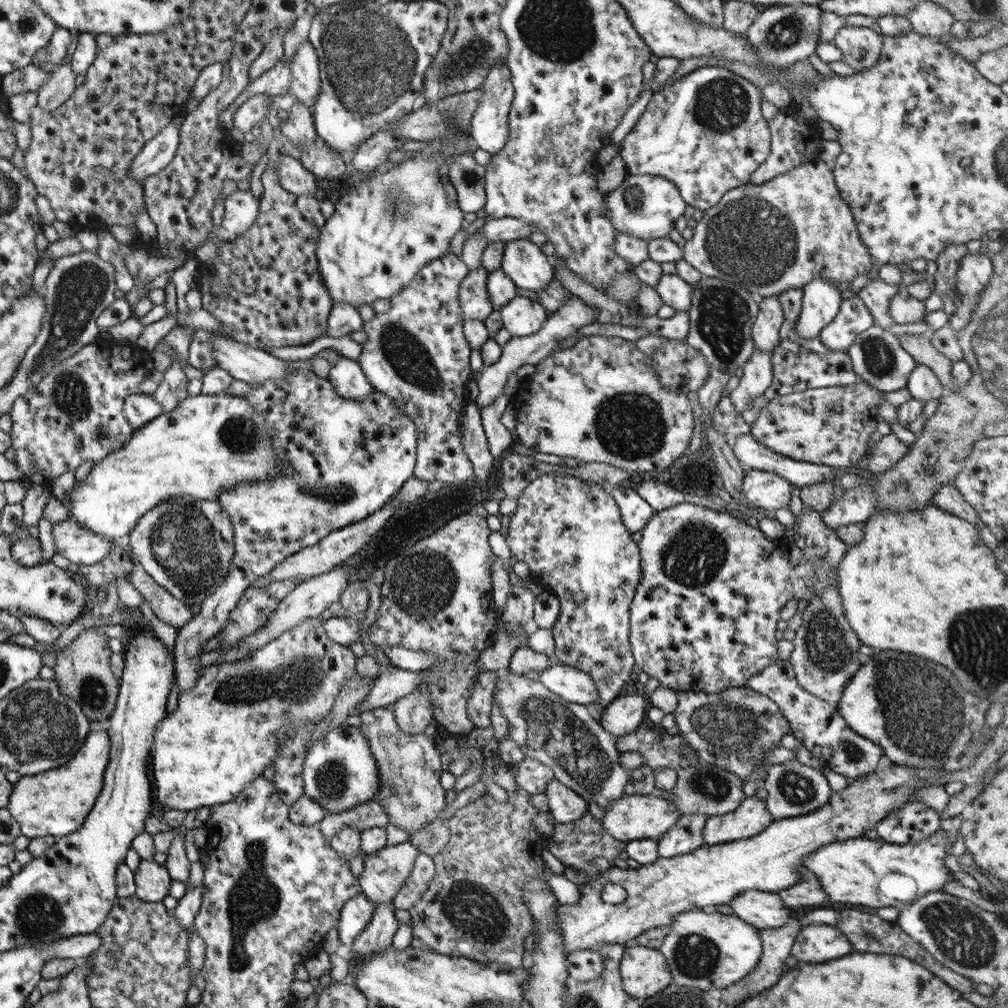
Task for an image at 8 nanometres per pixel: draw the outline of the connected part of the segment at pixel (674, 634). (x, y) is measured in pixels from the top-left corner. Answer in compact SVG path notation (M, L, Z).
M686 501L663 510L652 511L650 519L647 520L647 524L641 530L641 541L637 545L640 579L639 584L636 584L628 608L630 651L634 663L641 668L641 672L644 672L649 679L655 679L659 683L659 687L672 689L674 692L691 691L713 694L728 690L728 688L739 688L748 684L747 681L753 675L778 659L777 643L773 632L775 624L779 620L779 611L783 608L783 605L789 600L798 600L800 597L808 602L811 597L818 595L834 581L832 580L832 574L835 573L835 568L829 566L824 560L813 561L810 558L802 557L797 565L791 565L790 567L787 559L784 559L782 555L783 550L790 546L788 541L785 542L784 547L783 542L768 540L758 529L751 528L743 521L731 517L728 512L719 513Z

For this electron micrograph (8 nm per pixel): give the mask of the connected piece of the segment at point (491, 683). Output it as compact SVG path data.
M485 670L479 672L474 680L474 686L467 699L466 713L475 728L490 726L490 704L496 686L495 674L497 672Z

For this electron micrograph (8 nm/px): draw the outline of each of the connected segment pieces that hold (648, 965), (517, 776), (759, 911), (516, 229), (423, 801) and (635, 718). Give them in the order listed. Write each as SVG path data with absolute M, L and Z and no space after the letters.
M637 943L625 947L619 962L623 990L633 999L651 996L672 982L666 960L658 949Z
M524 756L515 765L514 781L530 795L543 793L547 783L553 778L548 765L541 764L537 759Z
M741 892L731 899L729 908L739 920L757 930L779 928L790 918L788 907L771 892Z
M513 217L488 218L480 227L479 232L486 238L486 242L527 239L536 228L528 222Z
M391 704L363 710L358 715L361 721L358 729L377 763L378 791L371 800L377 801L385 809L388 822L408 832L409 838L421 825L431 822L446 808L445 790L439 782L443 771L435 737L425 737L423 730L417 734L403 734L395 724Z
M641 691L617 696L603 707L598 718L601 728L614 737L632 733L647 711L647 697Z

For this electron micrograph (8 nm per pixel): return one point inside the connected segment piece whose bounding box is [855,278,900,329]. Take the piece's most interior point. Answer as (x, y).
(876, 294)

